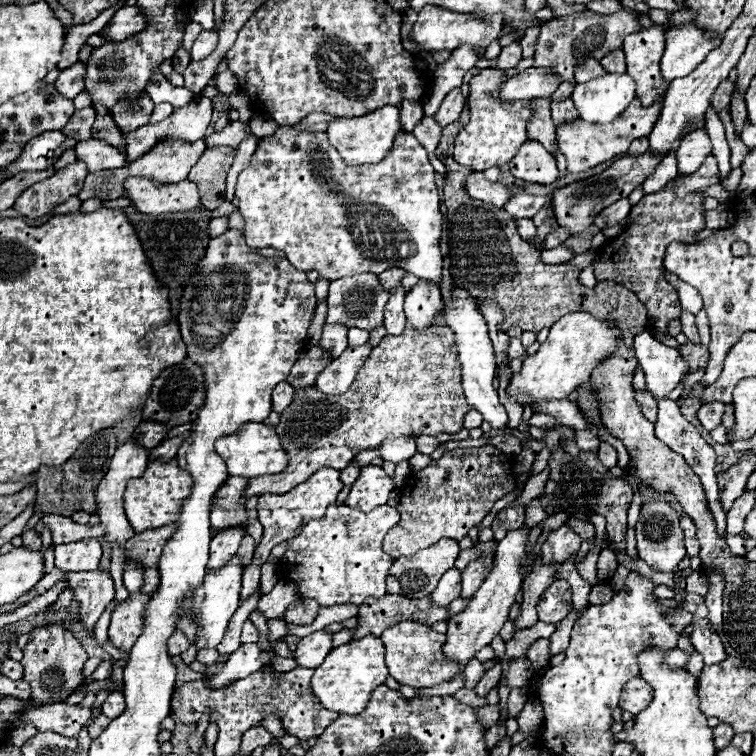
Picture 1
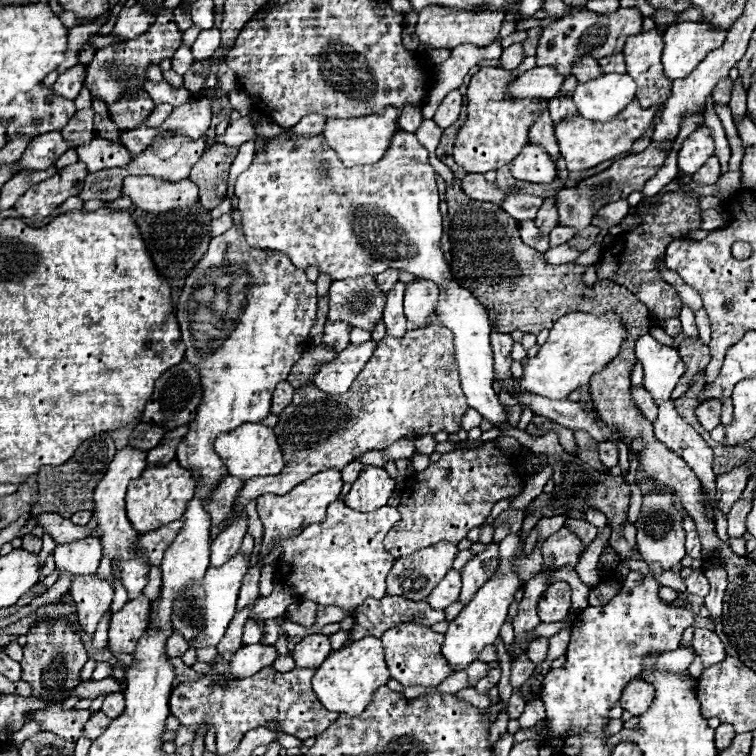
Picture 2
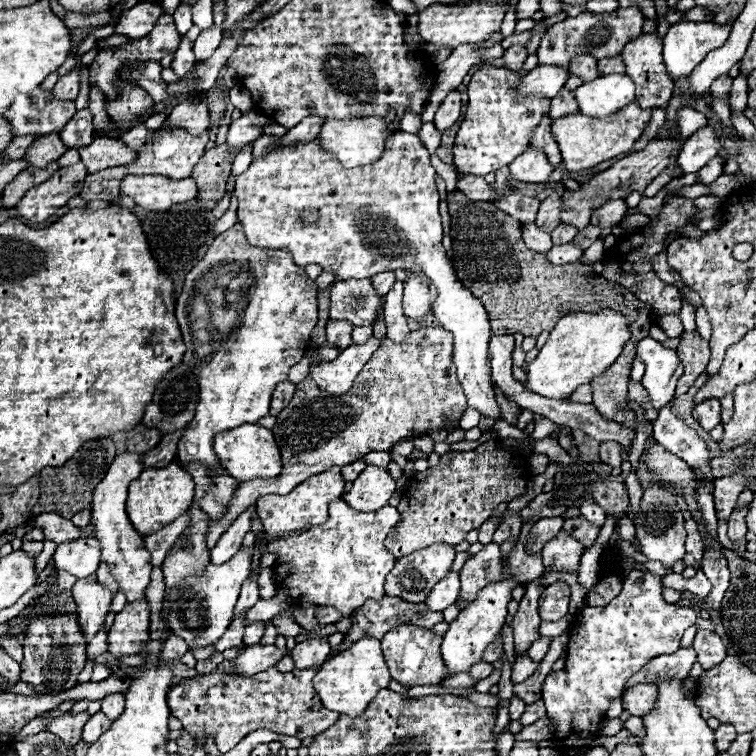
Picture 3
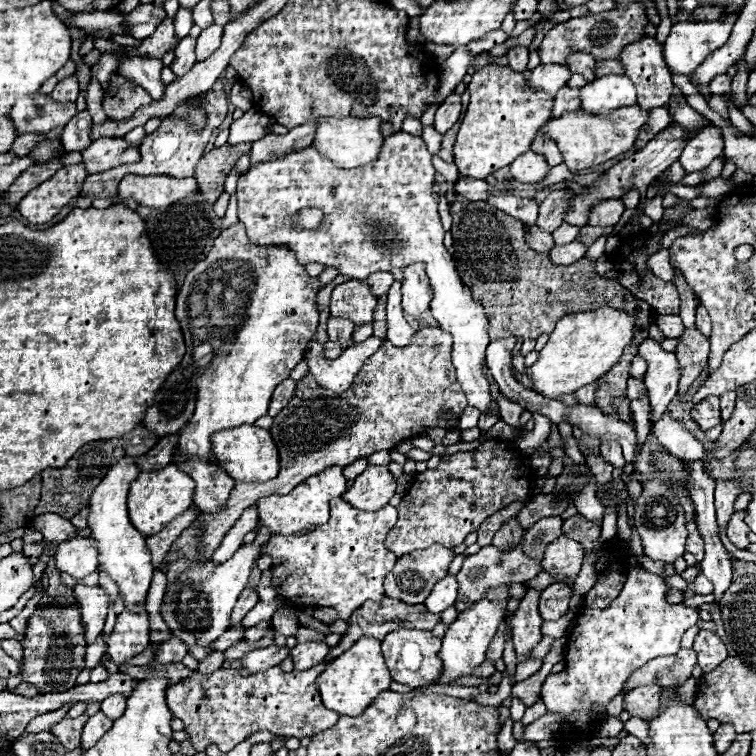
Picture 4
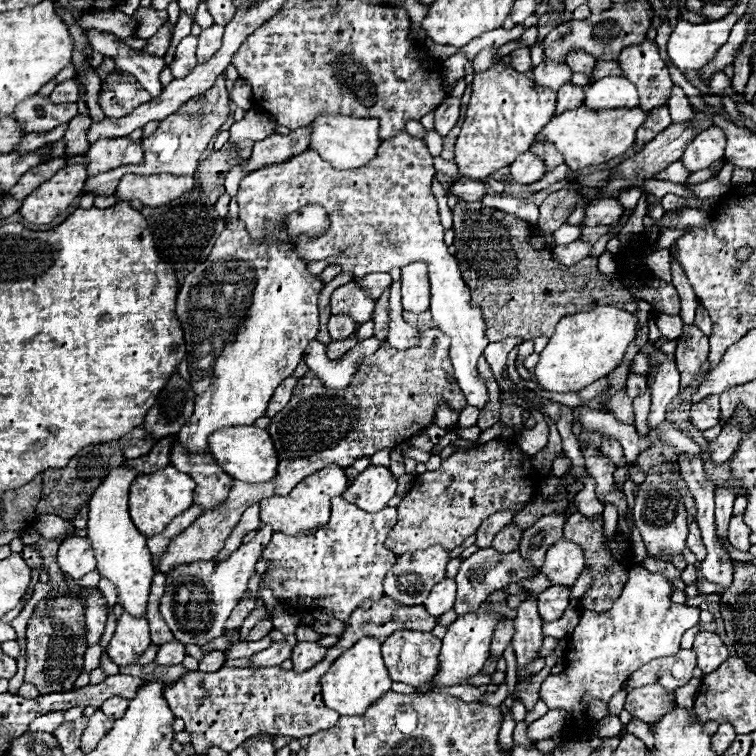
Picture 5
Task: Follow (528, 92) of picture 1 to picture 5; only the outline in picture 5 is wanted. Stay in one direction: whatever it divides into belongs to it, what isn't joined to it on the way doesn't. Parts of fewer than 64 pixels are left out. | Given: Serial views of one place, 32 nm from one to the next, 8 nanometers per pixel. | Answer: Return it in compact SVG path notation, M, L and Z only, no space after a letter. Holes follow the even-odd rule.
M542 62L534 68L532 80L538 86L546 86L550 90L558 90L558 86L570 82L572 78L572 70L564 64L564 62Z

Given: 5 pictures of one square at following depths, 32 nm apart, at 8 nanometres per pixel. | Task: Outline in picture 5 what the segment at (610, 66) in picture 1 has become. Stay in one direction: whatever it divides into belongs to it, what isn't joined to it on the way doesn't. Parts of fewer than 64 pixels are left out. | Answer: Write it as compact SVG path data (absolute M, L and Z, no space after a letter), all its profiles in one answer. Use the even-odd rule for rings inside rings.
M612 60L612 62L596 62L590 82L596 82L596 80L600 80L604 76L622 76L622 70L618 68L616 60Z

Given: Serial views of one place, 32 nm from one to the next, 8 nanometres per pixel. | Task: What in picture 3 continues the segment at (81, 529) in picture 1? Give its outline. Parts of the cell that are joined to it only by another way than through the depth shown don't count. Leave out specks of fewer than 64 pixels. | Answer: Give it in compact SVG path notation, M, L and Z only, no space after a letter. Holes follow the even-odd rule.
M40 514L34 518L34 526L42 528L44 536L48 540L54 540L56 544L60 542L70 542L82 536L82 528L76 528L70 520L58 516L58 514Z

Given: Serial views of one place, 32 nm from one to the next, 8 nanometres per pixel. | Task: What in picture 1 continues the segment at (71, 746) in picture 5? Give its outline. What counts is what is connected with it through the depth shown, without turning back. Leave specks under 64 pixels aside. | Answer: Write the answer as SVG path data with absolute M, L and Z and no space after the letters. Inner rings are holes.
M64 702L48 704L42 708L30 708L22 714L24 724L36 724L40 732L56 732L66 738L76 738L82 730L82 726L92 716L90 708L80 706L66 706Z

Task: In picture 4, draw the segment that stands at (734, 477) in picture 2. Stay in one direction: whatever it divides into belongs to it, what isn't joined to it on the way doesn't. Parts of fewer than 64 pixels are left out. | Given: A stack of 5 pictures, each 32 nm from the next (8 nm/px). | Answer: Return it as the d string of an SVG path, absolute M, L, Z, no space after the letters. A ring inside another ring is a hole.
M722 480L716 482L716 520L718 528L726 528L732 512L734 512L734 500L742 492L740 482L736 480Z

